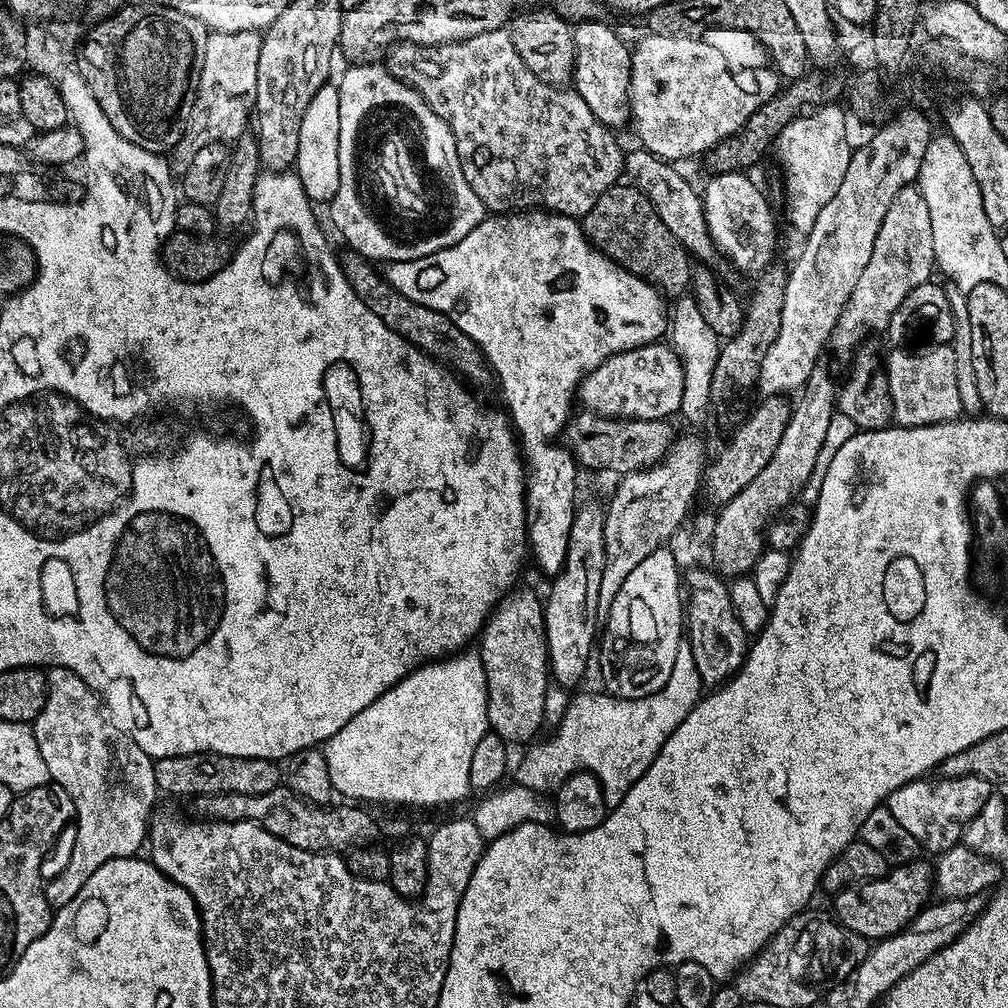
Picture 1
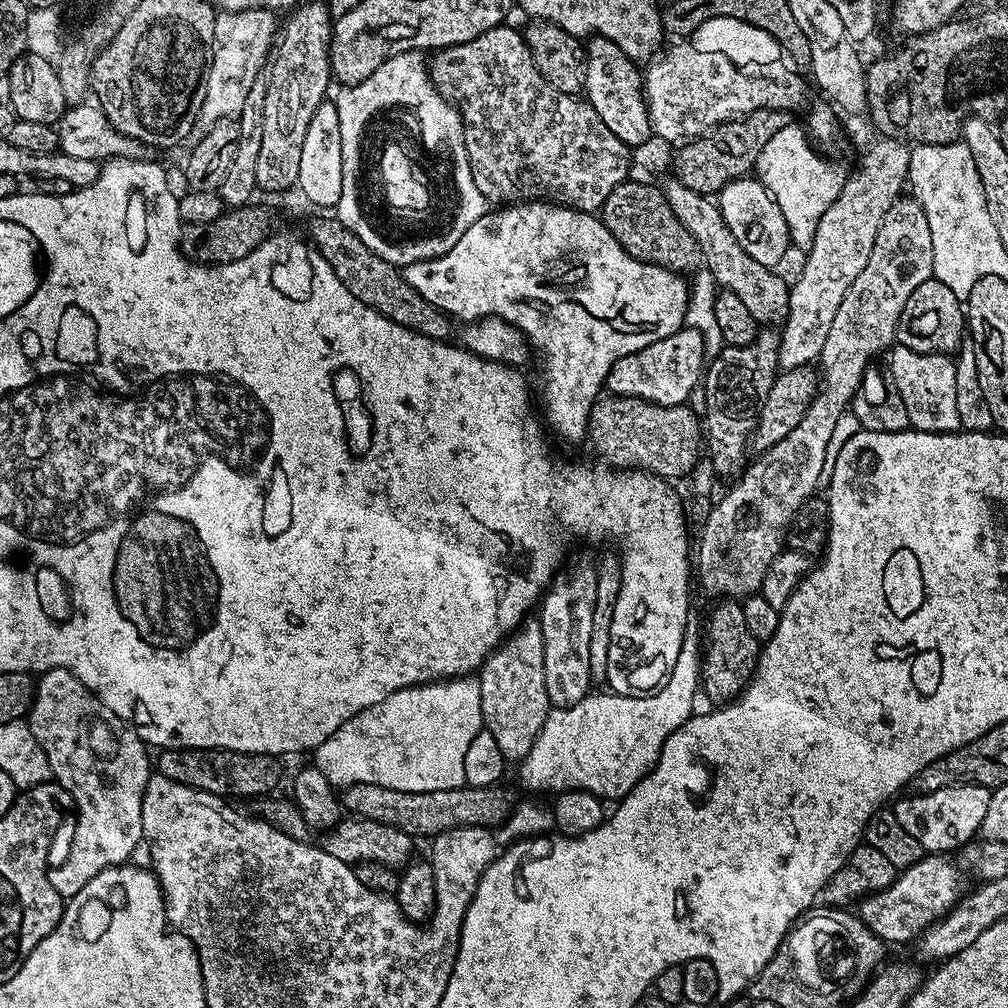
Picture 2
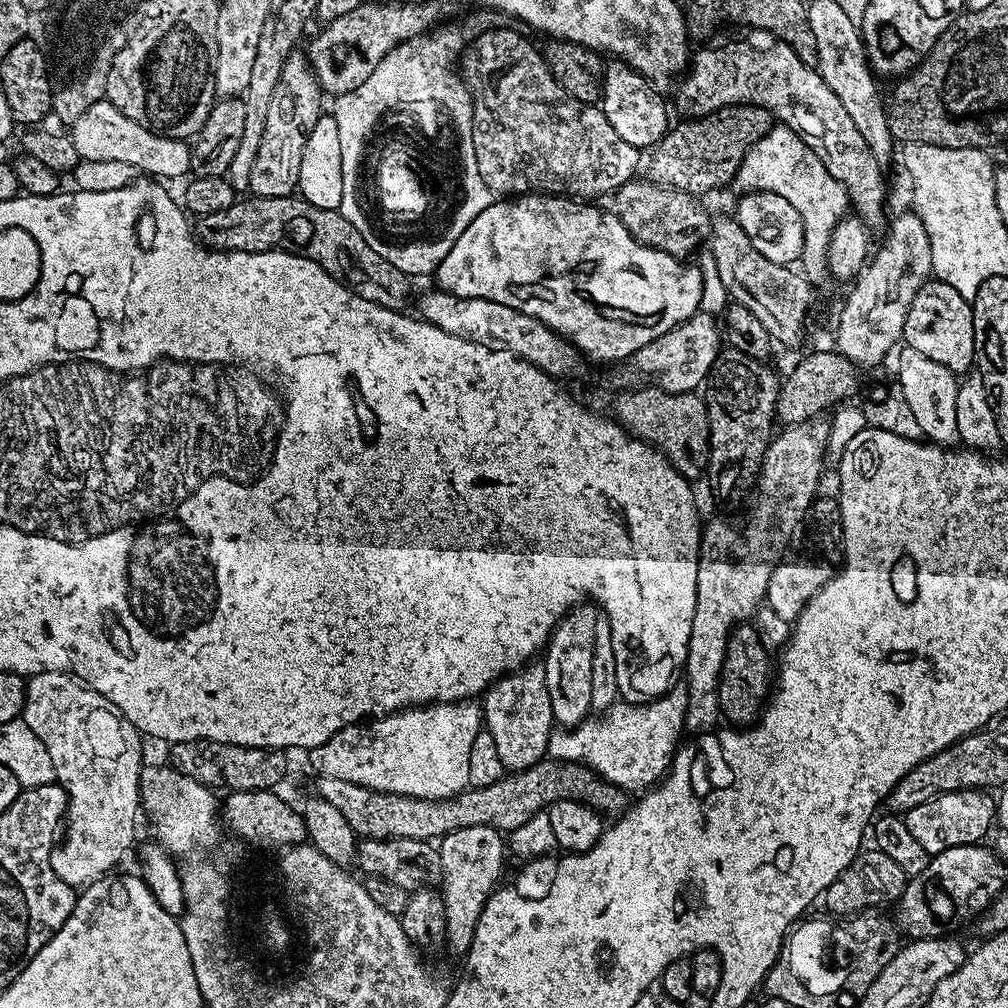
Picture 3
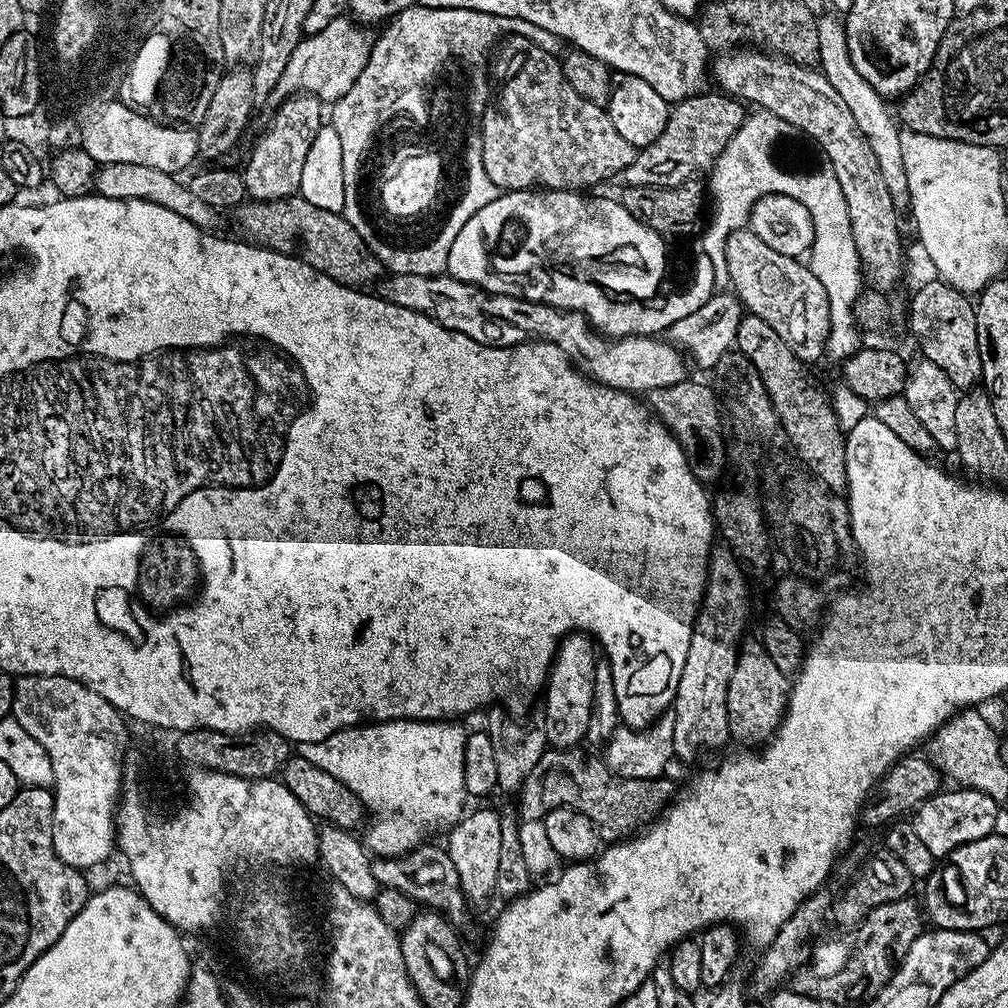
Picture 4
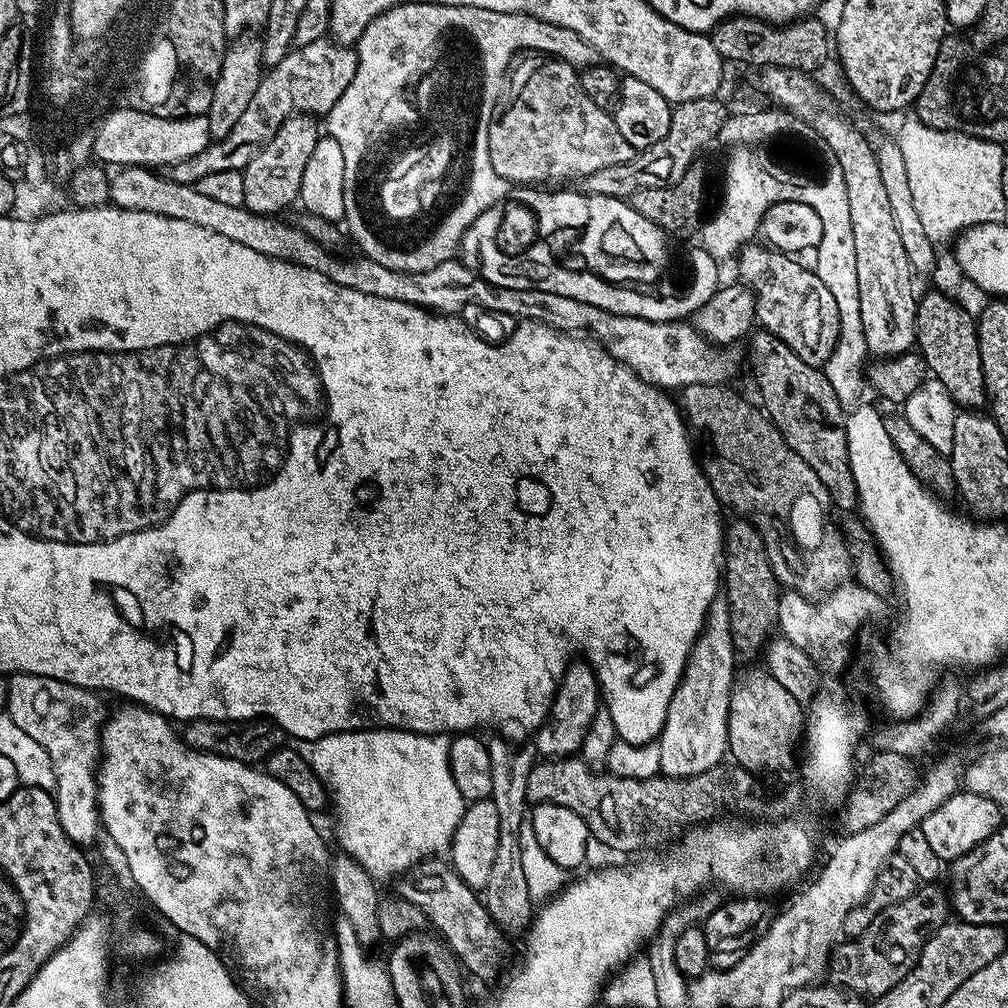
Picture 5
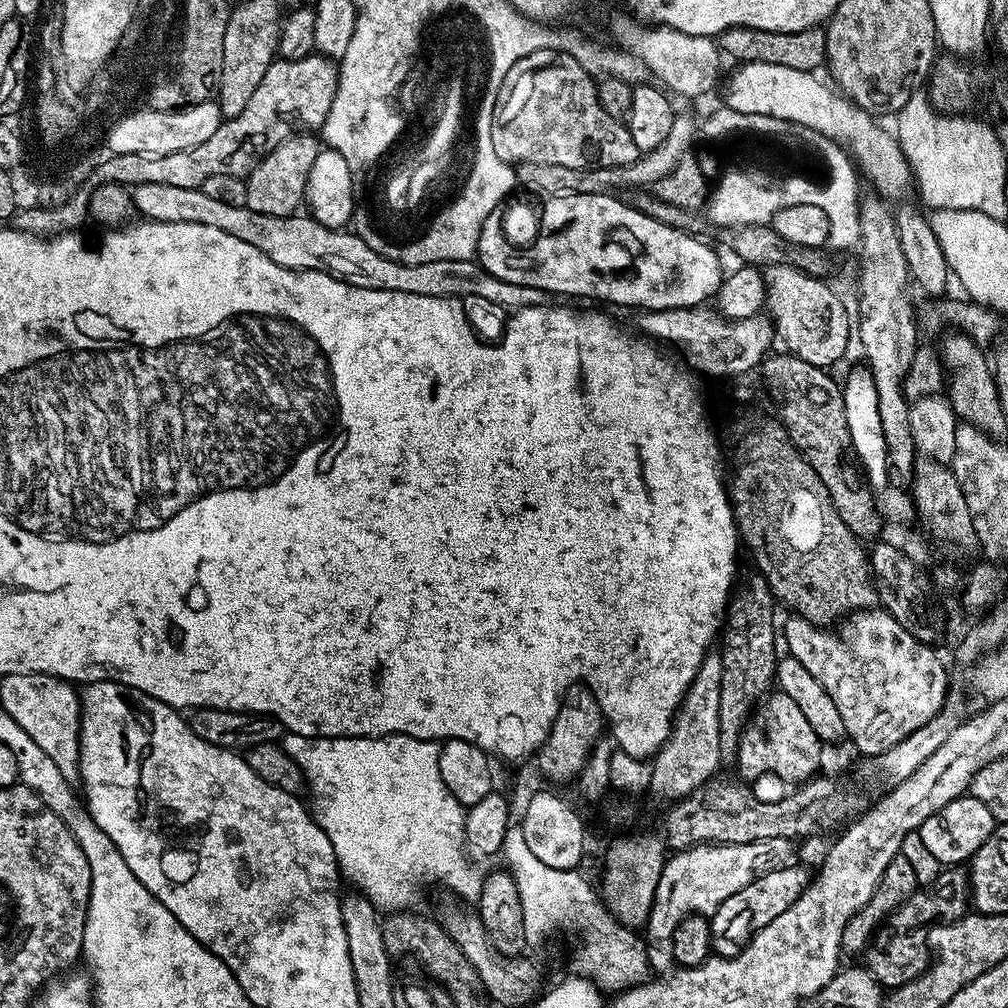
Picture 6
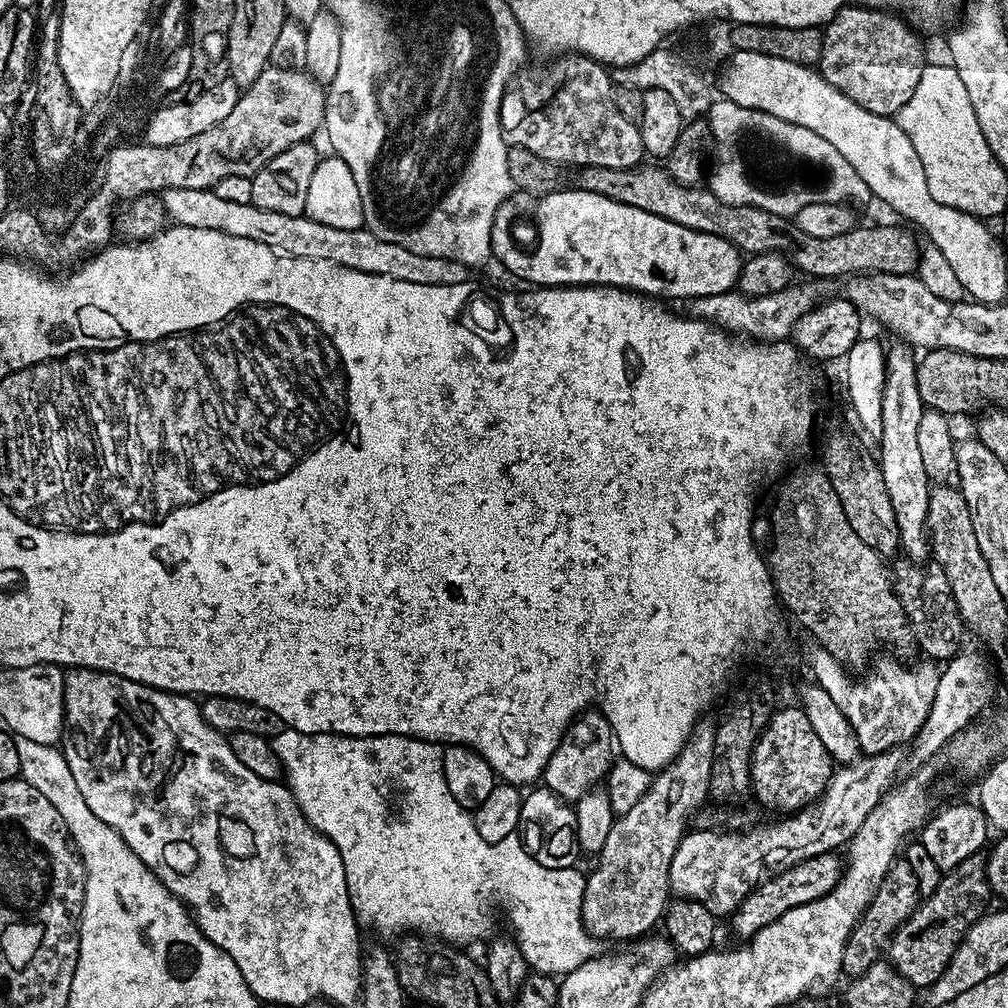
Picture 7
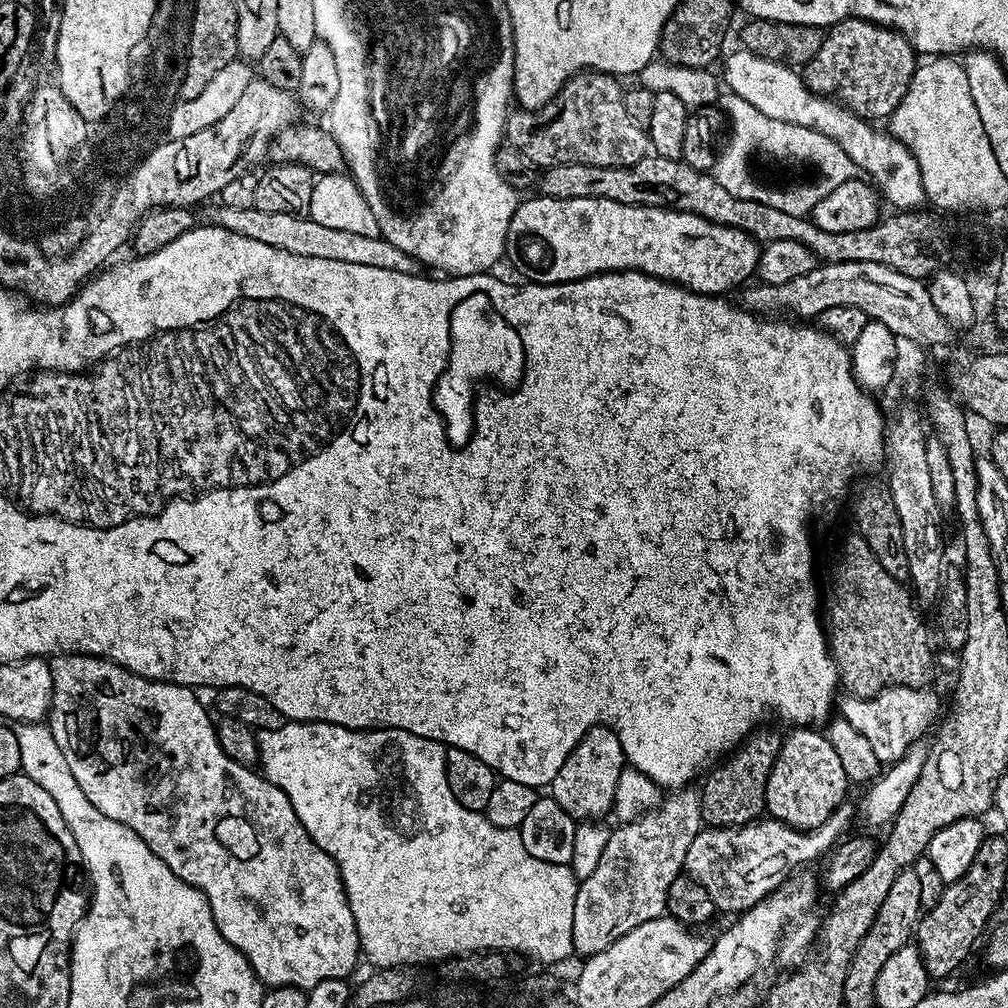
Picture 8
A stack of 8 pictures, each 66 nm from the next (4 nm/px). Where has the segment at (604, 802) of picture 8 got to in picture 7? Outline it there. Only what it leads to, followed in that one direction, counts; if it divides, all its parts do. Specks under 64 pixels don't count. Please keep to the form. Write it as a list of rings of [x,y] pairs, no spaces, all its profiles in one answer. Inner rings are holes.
[[[584,714],[579,717],[565,731],[564,735],[560,737],[560,744],[554,750],[554,754],[550,758],[550,762],[544,767],[544,774],[542,777],[543,787],[550,789],[555,796],[569,802],[575,802],[582,798],[582,794],[593,791],[597,787],[596,784],[605,779],[608,774],[609,768],[612,766],[614,759],[614,737],[612,734],[612,727],[606,717],[599,714]]]

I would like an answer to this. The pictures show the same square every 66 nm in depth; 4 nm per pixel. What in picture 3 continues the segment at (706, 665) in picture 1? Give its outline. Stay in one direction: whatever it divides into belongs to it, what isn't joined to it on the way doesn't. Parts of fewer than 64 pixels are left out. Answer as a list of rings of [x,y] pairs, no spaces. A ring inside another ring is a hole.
[[[741,622],[728,634],[728,645],[726,646],[726,654],[722,662],[722,670],[720,671],[720,684],[716,687],[716,693],[720,699],[720,710],[723,719],[732,726],[748,726],[759,717],[762,709],[765,707],[766,701],[770,696],[770,681],[774,676],[774,664],[768,661],[770,656],[769,649],[762,646],[762,642],[758,639],[758,630],[752,628],[751,623]]]

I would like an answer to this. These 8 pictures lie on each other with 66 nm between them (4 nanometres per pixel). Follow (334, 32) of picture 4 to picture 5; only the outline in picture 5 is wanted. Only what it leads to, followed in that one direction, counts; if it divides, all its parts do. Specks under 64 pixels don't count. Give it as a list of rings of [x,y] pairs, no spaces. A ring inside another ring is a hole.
[[[331,38],[310,42],[310,46],[293,47],[286,58],[282,58],[282,62],[271,65],[265,71],[258,90],[254,90],[254,98],[250,98],[246,114],[238,118],[234,130],[230,130],[226,138],[209,143],[202,154],[194,154],[194,158],[186,158],[171,165],[166,172],[168,179],[195,186],[200,178],[205,178],[208,174],[241,171],[268,145],[270,138],[278,134],[286,118],[297,114],[320,118],[327,114],[336,105],[338,98],[342,98],[346,86],[354,82],[355,73],[355,47],[337,44]]]

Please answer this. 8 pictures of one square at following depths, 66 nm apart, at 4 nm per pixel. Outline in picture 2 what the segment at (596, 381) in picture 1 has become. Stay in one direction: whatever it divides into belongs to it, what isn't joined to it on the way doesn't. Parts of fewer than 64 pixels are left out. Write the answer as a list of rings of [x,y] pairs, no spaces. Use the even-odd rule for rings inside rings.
[[[683,327],[626,358],[618,358],[610,370],[606,388],[613,396],[629,396],[658,406],[688,404],[691,392],[701,383],[706,370],[703,338],[696,329]]]

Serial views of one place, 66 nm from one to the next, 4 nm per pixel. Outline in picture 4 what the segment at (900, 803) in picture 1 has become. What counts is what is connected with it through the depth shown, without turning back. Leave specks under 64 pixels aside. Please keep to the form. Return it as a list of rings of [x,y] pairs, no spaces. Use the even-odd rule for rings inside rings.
[[[961,786],[955,790],[957,792],[941,790],[936,795],[929,796],[915,809],[910,820],[918,839],[937,858],[946,857],[958,850],[958,846],[969,844],[978,838],[986,838],[997,831],[996,815],[999,814],[1001,805],[994,798],[990,798],[990,794]]]

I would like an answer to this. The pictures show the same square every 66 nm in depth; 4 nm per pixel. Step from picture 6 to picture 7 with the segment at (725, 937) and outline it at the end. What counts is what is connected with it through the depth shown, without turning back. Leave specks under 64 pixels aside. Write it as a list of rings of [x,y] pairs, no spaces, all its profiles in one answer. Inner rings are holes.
[[[826,852],[812,857],[808,861],[794,865],[792,869],[772,876],[769,880],[762,881],[736,908],[730,916],[732,928],[743,938],[755,936],[758,930],[762,930],[770,922],[774,922],[786,910],[794,906],[802,906],[806,902],[814,902],[818,898],[825,896],[840,881],[846,867],[843,859],[839,860],[836,852]]]

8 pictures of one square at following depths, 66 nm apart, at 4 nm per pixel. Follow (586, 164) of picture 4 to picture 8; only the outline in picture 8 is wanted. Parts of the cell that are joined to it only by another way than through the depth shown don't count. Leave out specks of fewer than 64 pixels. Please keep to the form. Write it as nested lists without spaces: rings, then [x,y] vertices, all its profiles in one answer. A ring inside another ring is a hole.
[[[577,72],[576,75],[568,79],[563,86],[560,87],[560,95],[550,104],[543,104],[535,110],[516,110],[509,115],[506,121],[506,140],[509,145],[517,147],[522,153],[526,154],[526,158],[530,158],[532,164],[539,166],[541,169],[552,168],[556,164],[589,164],[590,166],[630,166],[634,162],[638,162],[644,156],[649,155],[650,145],[648,142],[648,134],[645,128],[638,126],[638,122],[634,122],[634,118],[630,118],[630,114],[626,114],[626,102],[624,101],[625,89],[620,88],[621,81],[615,76],[610,76],[606,72]]]

